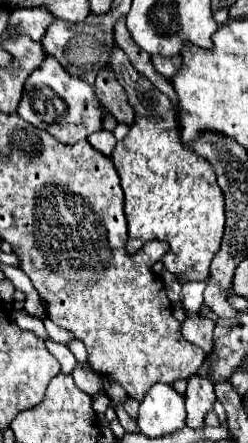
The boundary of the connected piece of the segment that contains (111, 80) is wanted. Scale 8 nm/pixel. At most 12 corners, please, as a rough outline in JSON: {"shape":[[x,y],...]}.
{"shape":[[109,69],[99,71],[95,93],[117,119],[131,125],[135,113]]}

